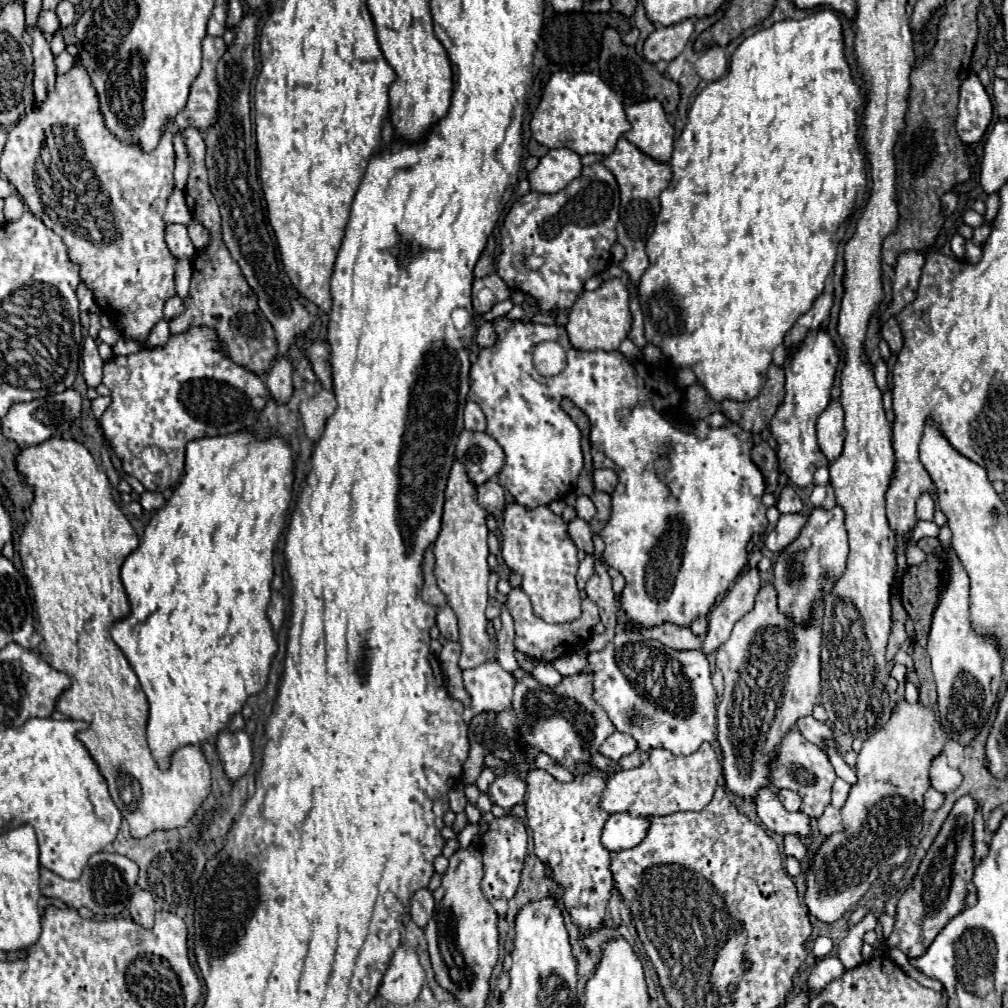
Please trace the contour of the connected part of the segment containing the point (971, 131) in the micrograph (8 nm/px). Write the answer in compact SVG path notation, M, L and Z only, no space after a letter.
M970 75L960 87L960 103L958 103L958 119L956 131L958 137L966 143L978 143L986 133L986 127L992 119L992 103L982 87L978 75Z

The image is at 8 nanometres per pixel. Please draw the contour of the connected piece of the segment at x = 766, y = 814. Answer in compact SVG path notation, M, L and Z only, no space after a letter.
M760 787L754 797L754 803L756 803L760 821L770 831L780 833L780 835L788 835L788 833L802 835L802 837L810 835L810 819L804 813L788 813L780 805L780 801L772 789Z

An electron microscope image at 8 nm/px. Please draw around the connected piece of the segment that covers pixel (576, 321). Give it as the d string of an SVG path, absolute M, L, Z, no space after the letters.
M610 279L596 291L586 291L580 295L580 299L574 303L566 333L574 349L580 351L616 351L620 343L628 337L628 331L632 327L632 313L628 307L628 289L620 279Z

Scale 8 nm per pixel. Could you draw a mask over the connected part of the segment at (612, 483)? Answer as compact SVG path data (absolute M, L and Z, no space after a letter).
M596 469L594 471L594 487L598 491L604 491L604 493L612 493L612 489L616 489L616 473L612 469Z

